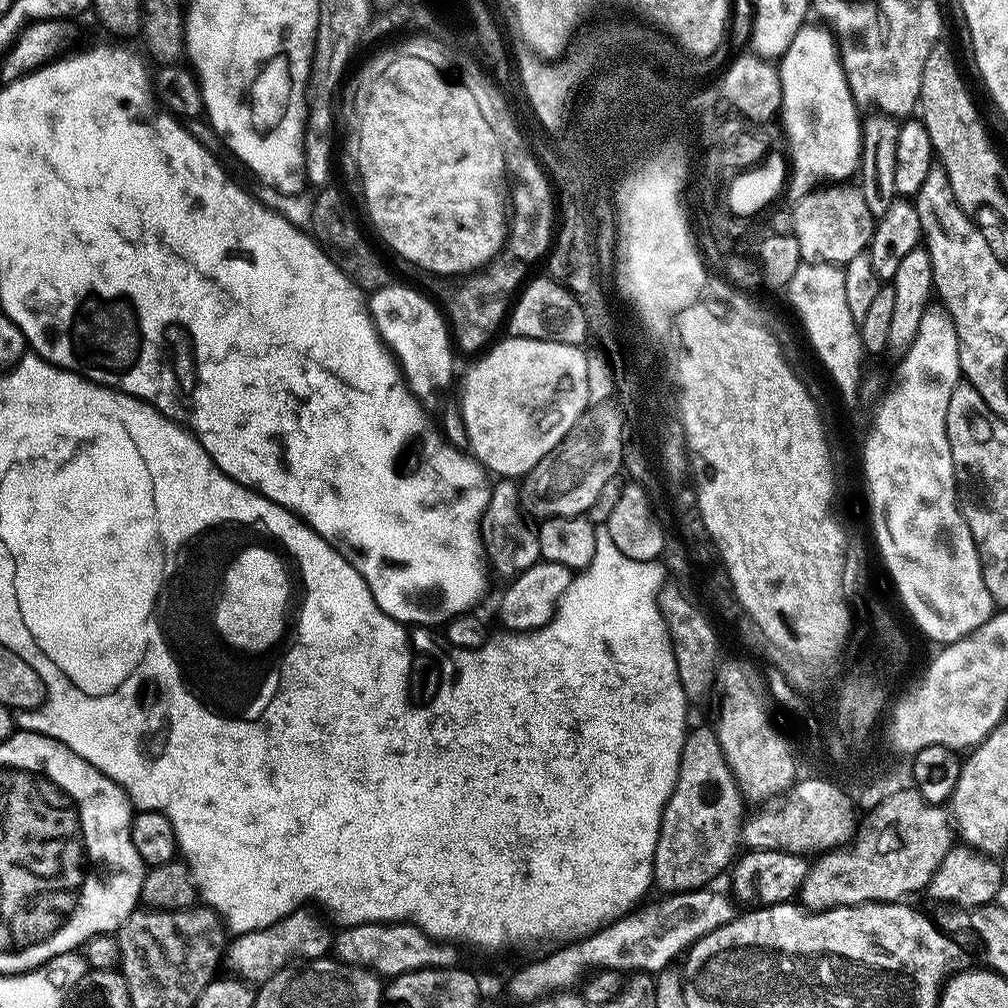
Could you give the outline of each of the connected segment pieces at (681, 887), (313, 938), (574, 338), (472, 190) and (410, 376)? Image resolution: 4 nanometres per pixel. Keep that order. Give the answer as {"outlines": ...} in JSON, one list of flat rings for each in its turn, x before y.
{"outlines":[[[693,727,684,738,678,782,666,802,658,846,654,850,652,879,664,894,703,889,715,876,729,871,741,841,741,825,746,819,746,801,711,727]],[[308,906,298,908,268,928,239,933,226,948,227,963,232,963,231,971,245,981,263,982,287,964,327,957,333,951,334,932,328,929,329,921,323,915,315,916,311,910]],[[551,278,529,279,515,297,506,320,507,331,513,336,525,336,531,340,549,340,563,344,583,345,589,339,588,323,582,314,582,306,567,288]],[[403,59,396,61,396,64,392,64,387,72,383,72,380,80,376,81,376,86,372,89,370,95,362,101,362,107,364,107,364,109,361,111,359,110,358,112,361,133,359,135,357,166,360,172,362,203,364,202,364,208,368,211,368,220,374,227,376,227,377,234,380,235,381,238,384,239,402,259,409,260,410,263,417,264,418,267,425,268,428,272,441,272,441,277,444,278,456,278,461,274,471,274,483,268,485,264,491,262,492,259,500,253,500,249,503,248,506,239,506,177,503,166,503,154,500,150,499,140,495,136,494,131,490,130,489,123,482,118,480,112,477,112,476,104,472,101,472,96,469,96,468,92,465,92,464,89,451,88,448,87,448,85,444,85,439,76,436,76,436,73,433,72,432,68,429,68,428,64,421,63,421,60]],[[393,282,375,289,369,295,366,307,376,332,396,357,405,384,413,396,426,404,436,399,452,380,455,354,447,319,437,303,430,302,412,288]]]}

